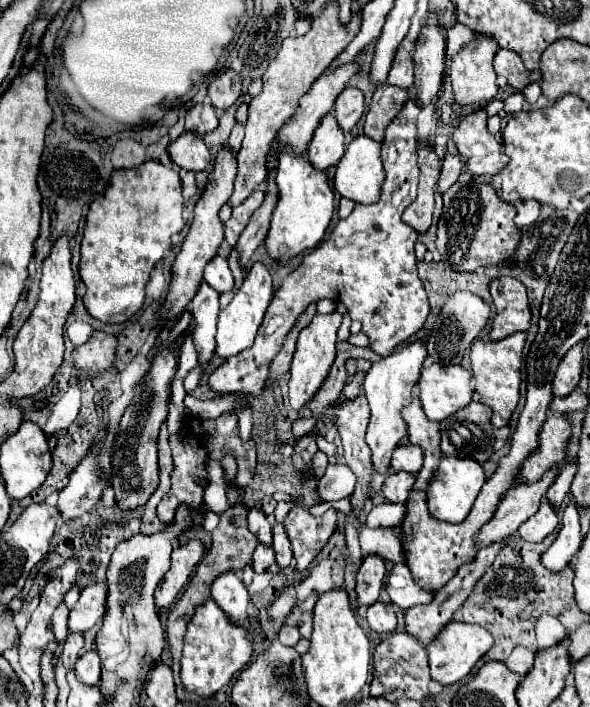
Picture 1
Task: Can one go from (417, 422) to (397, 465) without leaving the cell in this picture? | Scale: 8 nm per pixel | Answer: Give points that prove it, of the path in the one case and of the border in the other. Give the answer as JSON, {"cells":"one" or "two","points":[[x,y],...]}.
{"cells":"two","points":[[407,440],[409,442],[412,442],[413,444],[420,445],[424,452],[424,464],[422,470],[415,476]]}

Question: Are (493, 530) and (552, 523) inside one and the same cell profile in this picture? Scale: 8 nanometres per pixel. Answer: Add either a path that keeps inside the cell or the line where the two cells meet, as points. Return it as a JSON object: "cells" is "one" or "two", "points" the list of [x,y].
{"cells":"two","points":[[517,534],[520,525],[536,514],[541,502],[545,498]]}

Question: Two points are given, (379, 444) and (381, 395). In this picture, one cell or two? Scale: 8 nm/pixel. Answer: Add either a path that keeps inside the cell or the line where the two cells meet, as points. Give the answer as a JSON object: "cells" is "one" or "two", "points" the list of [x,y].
{"cells":"one","points":[[383,420]]}

